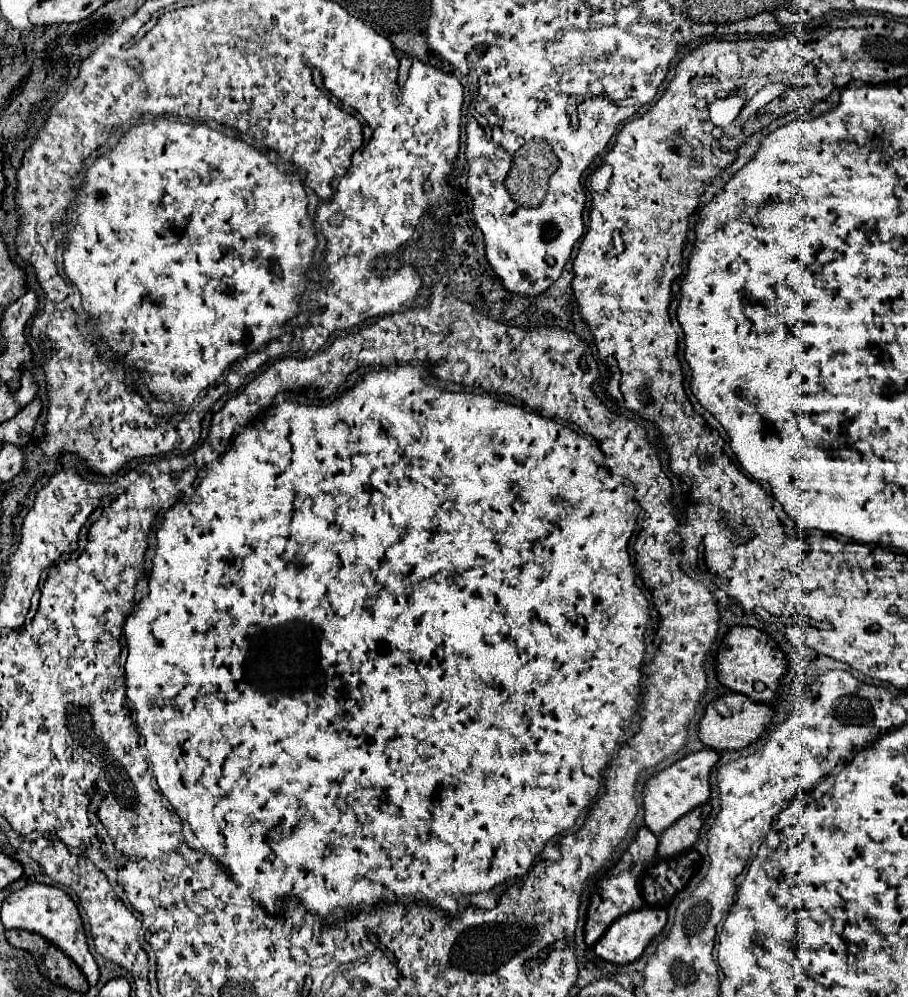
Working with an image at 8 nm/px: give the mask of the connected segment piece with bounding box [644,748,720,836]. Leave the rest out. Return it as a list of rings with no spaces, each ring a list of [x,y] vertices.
[[[702,748],[702,752],[688,754],[686,758],[678,760],[676,764],[664,768],[654,778],[648,780],[644,788],[644,820],[646,826],[660,836],[666,828],[670,828],[676,820],[686,816],[690,810],[706,804],[710,800],[710,772],[714,764],[720,760],[720,754],[710,748]]]

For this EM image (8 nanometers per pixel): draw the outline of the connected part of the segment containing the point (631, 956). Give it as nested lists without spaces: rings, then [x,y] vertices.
[[[640,908],[618,918],[596,942],[594,952],[612,964],[636,962],[646,946],[662,932],[668,916],[664,908]]]

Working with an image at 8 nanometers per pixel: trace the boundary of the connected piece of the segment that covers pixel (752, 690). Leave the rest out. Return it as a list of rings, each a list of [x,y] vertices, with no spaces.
[[[736,626],[724,638],[718,650],[718,678],[732,692],[744,694],[754,702],[774,704],[778,700],[780,680],[788,672],[788,658],[778,648],[776,640],[766,632],[760,632],[752,626]]]

